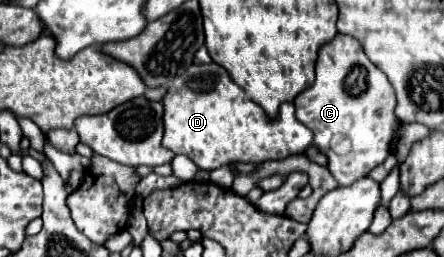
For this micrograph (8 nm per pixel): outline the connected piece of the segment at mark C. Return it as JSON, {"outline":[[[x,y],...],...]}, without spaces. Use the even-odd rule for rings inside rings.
{"outline":[[[338,34],[330,44],[320,50],[316,62],[316,80],[294,100],[294,106],[298,120],[314,134],[312,146],[316,146],[318,152],[328,158],[328,170],[340,186],[350,186],[350,182],[368,176],[372,168],[382,164],[392,154],[392,142],[402,126],[402,122],[394,114],[394,90],[390,88],[390,82],[386,80],[386,76],[382,76],[382,72],[378,72],[378,68],[374,68],[374,64],[362,52],[362,46],[356,40],[350,40],[350,36],[342,34]],[[344,140],[348,142],[346,148],[334,146],[334,142]]]}

